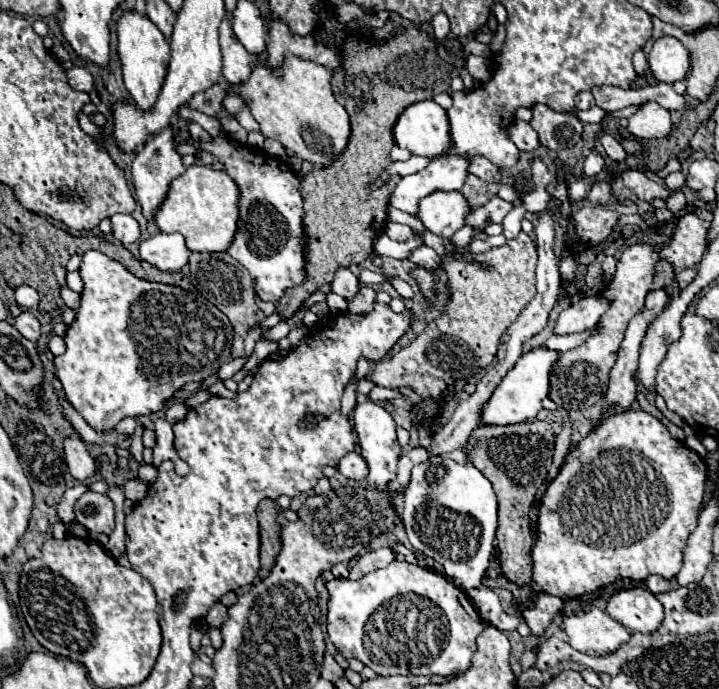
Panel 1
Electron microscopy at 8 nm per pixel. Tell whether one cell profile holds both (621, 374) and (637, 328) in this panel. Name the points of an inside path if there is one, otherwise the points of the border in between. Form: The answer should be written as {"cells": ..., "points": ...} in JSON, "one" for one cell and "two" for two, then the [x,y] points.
{"cells":"one","points":[[620,369]]}

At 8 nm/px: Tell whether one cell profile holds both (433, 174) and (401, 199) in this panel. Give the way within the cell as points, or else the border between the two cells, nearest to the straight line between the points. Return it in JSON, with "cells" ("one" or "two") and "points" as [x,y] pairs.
{"cells":"one","points":[[405,202]]}

